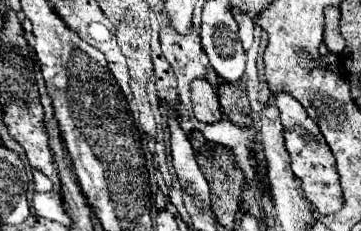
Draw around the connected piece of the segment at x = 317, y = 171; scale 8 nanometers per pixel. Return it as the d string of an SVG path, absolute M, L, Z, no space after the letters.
M286 91L276 93L274 103L280 109L280 117L282 117L282 125L284 125L286 151L290 153L290 159L292 159L292 171L302 181L302 189L304 189L308 201L312 201L322 215L336 213L342 207L340 179L338 179L334 155L332 155L326 139L322 137L316 121L310 119L306 115L306 109L302 107L302 103L296 101L294 97L290 97L290 93L286 93Z

